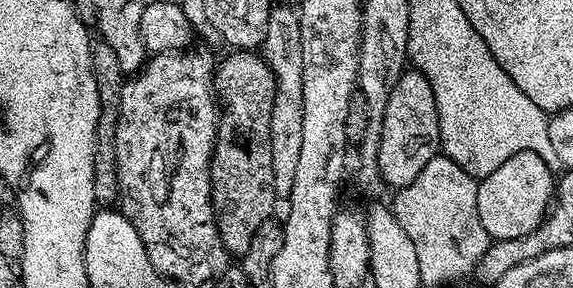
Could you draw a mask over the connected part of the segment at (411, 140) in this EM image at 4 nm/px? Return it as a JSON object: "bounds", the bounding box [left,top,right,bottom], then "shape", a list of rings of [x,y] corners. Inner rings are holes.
{"bounds":[377,70,440,189],"shape":[[[406,70],[391,90],[385,116],[381,120],[377,159],[381,179],[386,185],[390,184],[390,189],[406,188],[411,182],[415,182],[415,178],[419,178],[419,170],[423,170],[423,166],[427,166],[427,162],[431,162],[431,158],[435,158],[440,152],[439,114],[431,84],[423,73]]]}

